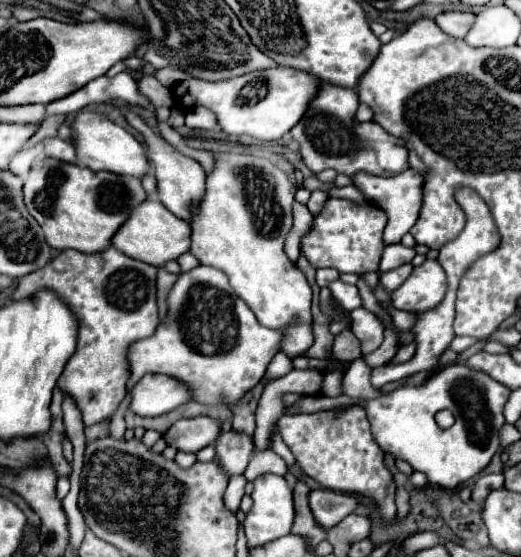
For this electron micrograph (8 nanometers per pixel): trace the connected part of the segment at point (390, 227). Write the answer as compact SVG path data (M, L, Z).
M406 170L398 176L368 176L368 174L356 174L354 184L364 192L366 198L370 198L372 204L376 204L378 208L384 208L386 216L388 216L388 224L384 228L384 242L386 244L394 244L400 242L400 238L414 226L414 222L418 220L418 212L422 206L422 186L424 186L424 176L416 170Z

